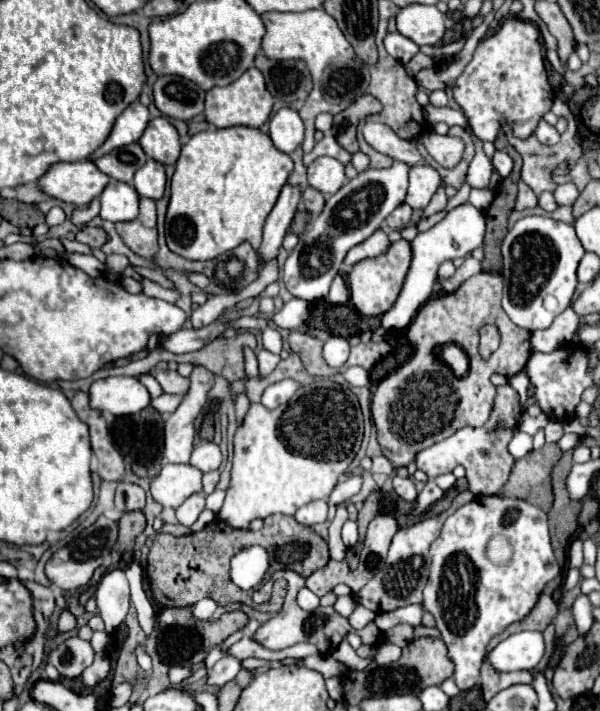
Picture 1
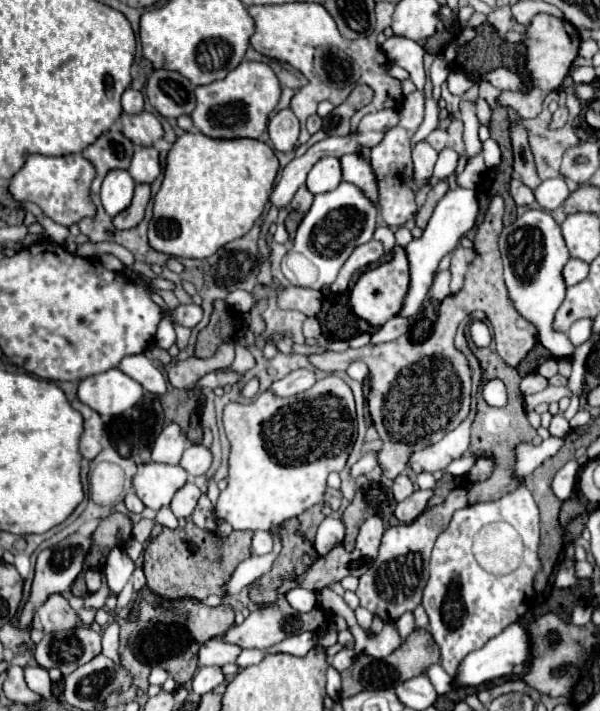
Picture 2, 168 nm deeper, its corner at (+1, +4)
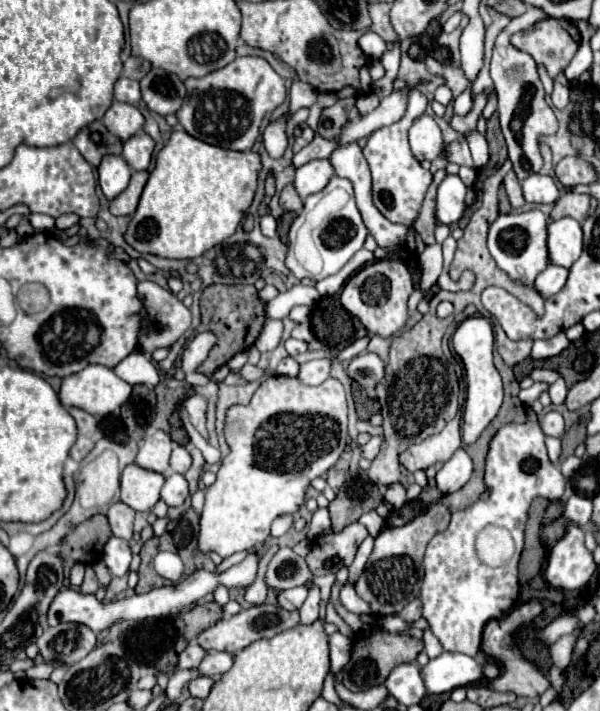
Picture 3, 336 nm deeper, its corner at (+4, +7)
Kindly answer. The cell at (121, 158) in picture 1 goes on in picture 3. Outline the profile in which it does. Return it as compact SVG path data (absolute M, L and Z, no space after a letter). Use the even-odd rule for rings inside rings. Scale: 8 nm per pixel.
M102 120L92 122L90 126L86 126L76 138L74 138L74 146L78 148L78 152L84 156L84 160L92 166L98 168L102 158L108 154L120 156L122 150L122 142L120 138L116 138Z

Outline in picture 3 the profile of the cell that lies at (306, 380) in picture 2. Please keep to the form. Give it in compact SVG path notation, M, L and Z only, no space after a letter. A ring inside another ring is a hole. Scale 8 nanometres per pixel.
M310 360L300 364L298 380L306 386L314 386L324 382L330 376L330 360Z

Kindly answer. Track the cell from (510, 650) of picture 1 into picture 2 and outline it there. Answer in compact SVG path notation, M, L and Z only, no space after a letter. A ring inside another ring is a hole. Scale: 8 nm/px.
M513 623L507 629L503 629L503 633L499 633L495 639L491 639L485 647L471 651L459 665L459 673L455 675L455 685L463 685L463 687L477 687L489 681L495 681L499 677L511 675L511 669L519 663L525 663L529 659L529 637L527 631L519 625Z

